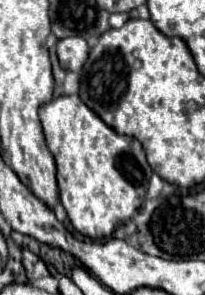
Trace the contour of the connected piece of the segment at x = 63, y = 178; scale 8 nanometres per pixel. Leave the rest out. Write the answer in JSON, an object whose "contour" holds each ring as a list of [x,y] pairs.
{"contour":[[[59,96],[39,110],[47,146],[57,162],[57,184],[61,204],[73,228],[91,238],[109,238],[115,228],[141,208],[151,168],[145,160],[141,144],[131,136],[119,136],[79,96]]]}

